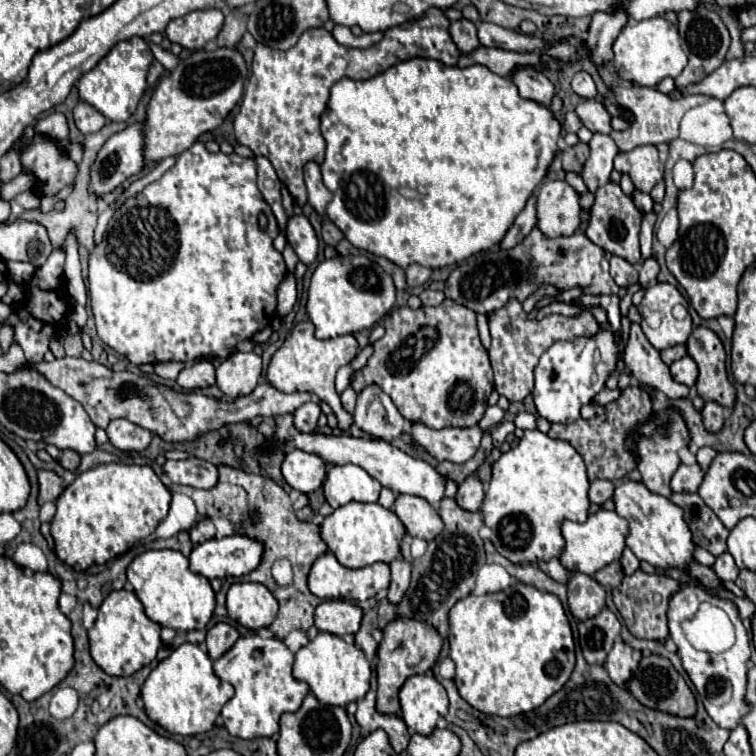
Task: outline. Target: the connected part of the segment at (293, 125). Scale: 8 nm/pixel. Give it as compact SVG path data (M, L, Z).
M437 7L427 9L421 17L415 17L399 27L387 29L385 37L367 49L343 47L323 27L307 29L299 41L287 49L287 53L257 43L251 77L245 87L239 113L233 121L237 143L247 145L255 155L267 157L291 197L303 207L307 203L303 167L309 161L319 165L323 163L325 145L319 131L319 119L327 107L329 89L339 79L349 77L355 81L367 81L387 71L387 67L413 57L427 57L437 59L443 65L457 65L459 55L461 51L449 35L449 19L443 9Z

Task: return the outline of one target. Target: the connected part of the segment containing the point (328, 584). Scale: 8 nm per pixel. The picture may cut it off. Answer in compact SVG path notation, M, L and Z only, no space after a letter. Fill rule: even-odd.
M325 553L315 561L315 567L311 567L309 575L309 587L311 593L321 599L349 599L349 601L365 601L369 597L375 597L379 591L387 589L391 581L389 565L387 563L373 563L361 569L347 569L343 567L333 553Z

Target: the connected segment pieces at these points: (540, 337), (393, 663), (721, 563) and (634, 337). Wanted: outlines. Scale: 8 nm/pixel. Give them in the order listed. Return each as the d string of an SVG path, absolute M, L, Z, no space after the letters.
M509 299L501 309L489 313L487 323L493 337L489 359L495 371L495 389L511 403L523 401L533 391L533 369L543 351L547 351L547 347L551 347L557 339L573 341L577 337L593 337L599 333L599 323L589 311L581 311L575 317L547 315L543 319L527 319L527 313L517 299Z
M393 619L385 629L383 629L383 641L377 651L377 679L379 679L379 689L377 689L377 711L383 715L399 715L399 689L411 675L423 675L429 669L433 669L439 651L441 651L443 639L439 633L415 619Z
M727 551L717 557L717 561L715 561L715 565L713 565L713 571L715 571L717 577L723 579L723 581L735 581L737 575L739 575L737 565L735 565L731 553L727 553Z
M633 323L629 329L629 339L625 345L625 365L641 385L651 387L653 391L661 391L669 399L681 399L689 395L687 385L673 381L669 367L661 361L659 351L651 347L637 323Z

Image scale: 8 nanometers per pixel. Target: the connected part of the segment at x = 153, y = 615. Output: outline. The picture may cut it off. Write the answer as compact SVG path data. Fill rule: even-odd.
M157 549L137 555L127 567L127 581L131 583L133 593L143 603L147 617L161 627L171 627L175 631L205 629L213 615L215 593L209 581L203 575L193 573L189 569L187 557L179 551Z

